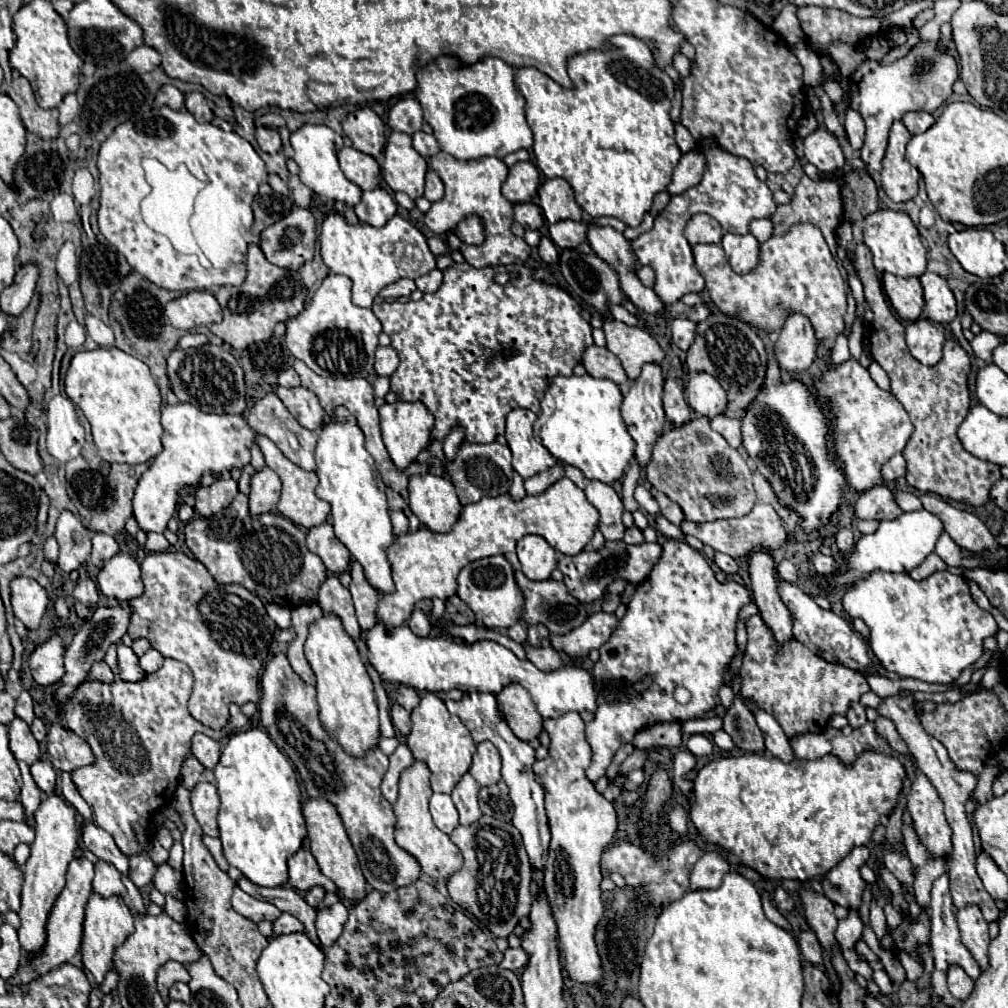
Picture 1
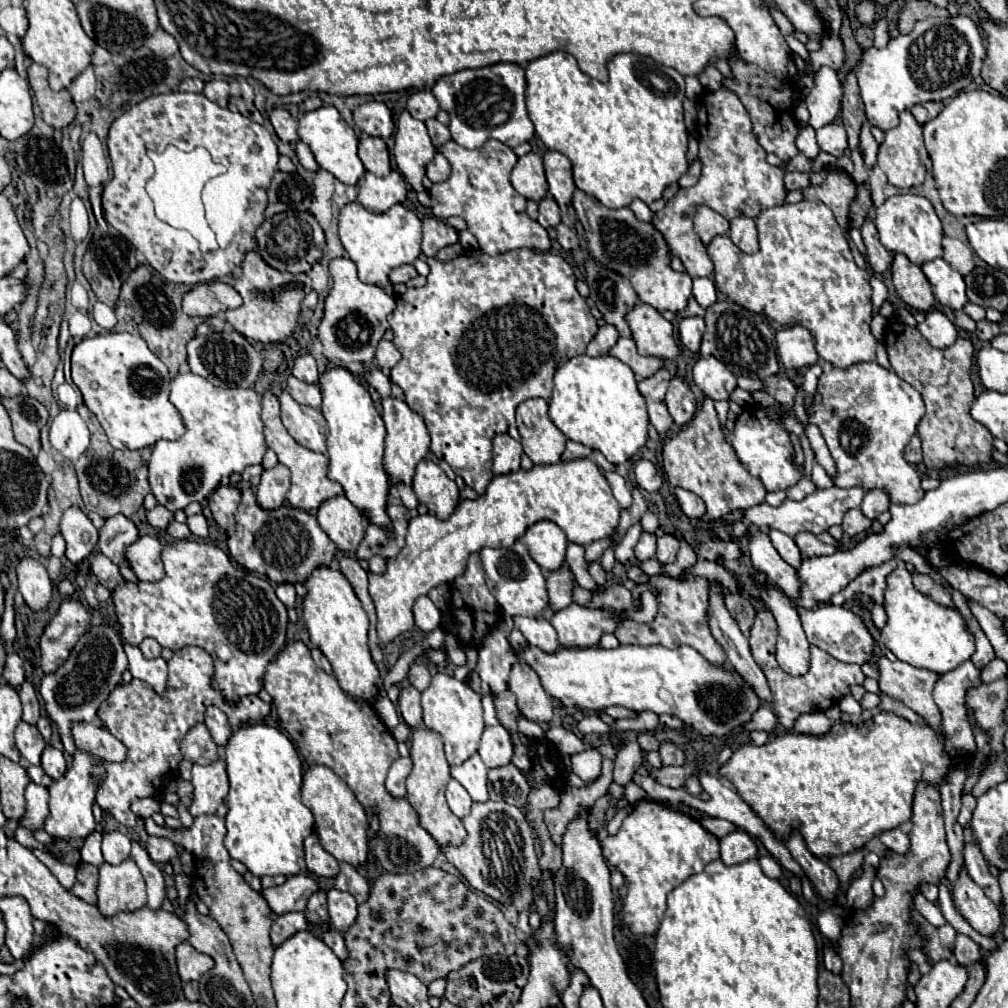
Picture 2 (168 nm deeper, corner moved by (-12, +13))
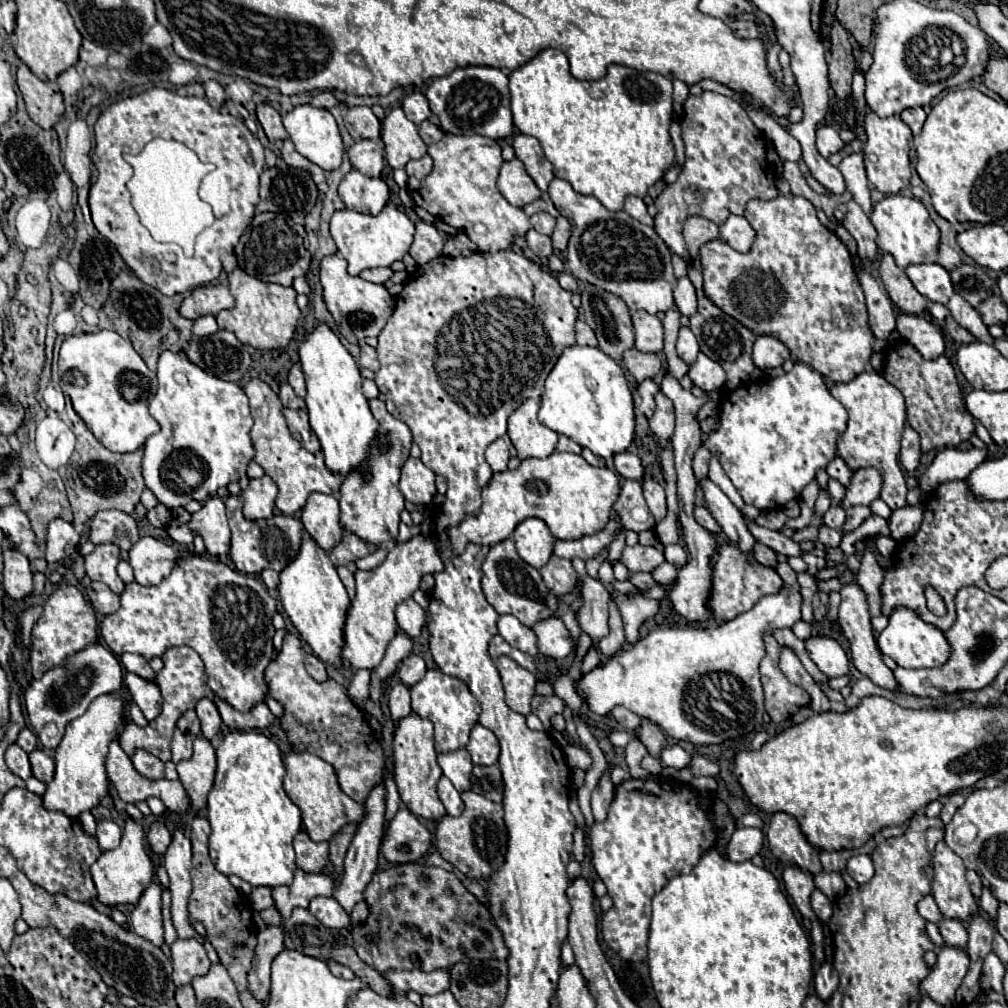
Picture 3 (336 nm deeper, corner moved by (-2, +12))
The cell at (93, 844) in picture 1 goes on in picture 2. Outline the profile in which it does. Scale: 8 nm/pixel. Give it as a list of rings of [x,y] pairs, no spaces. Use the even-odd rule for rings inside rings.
[[[133,843],[131,855],[135,857],[135,861],[145,877],[145,883],[147,883],[147,897],[149,897],[147,907],[153,911],[159,911],[165,901],[165,877],[163,877],[161,869],[157,867],[157,863],[151,861],[151,857],[141,849],[139,843]]]

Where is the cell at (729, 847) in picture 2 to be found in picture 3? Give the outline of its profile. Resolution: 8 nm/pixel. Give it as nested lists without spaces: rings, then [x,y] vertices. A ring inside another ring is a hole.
[[[737,828],[725,848],[727,860],[745,862],[751,860],[763,846],[763,832],[759,828]]]

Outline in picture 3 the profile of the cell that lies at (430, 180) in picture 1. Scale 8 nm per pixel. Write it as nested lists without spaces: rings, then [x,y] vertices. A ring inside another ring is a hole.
[[[425,154],[423,158],[419,160],[411,160],[407,166],[405,166],[405,172],[409,176],[415,176],[415,178],[425,178],[429,174],[429,170],[433,170],[433,158],[429,158],[429,154]]]

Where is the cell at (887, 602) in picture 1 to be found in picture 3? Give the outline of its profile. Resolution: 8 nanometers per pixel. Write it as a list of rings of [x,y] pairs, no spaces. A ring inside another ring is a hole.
[[[905,606],[893,610],[887,628],[877,636],[877,646],[885,656],[893,658],[901,668],[937,668],[949,660],[949,642],[945,642],[945,632],[921,620],[913,610]]]

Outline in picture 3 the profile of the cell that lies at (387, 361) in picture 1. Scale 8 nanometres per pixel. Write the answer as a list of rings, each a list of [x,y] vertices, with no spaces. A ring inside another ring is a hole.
[[[363,342],[363,344],[361,344],[361,358],[359,358],[359,364],[361,364],[363,368],[369,368],[369,370],[377,372],[377,370],[379,370],[377,350],[375,350],[375,348],[371,348],[371,346],[367,346],[367,344]]]

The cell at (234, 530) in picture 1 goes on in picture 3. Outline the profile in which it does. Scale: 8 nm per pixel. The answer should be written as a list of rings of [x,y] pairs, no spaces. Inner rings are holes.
[[[229,496],[225,500],[227,506],[227,518],[231,526],[231,560],[239,572],[245,574],[261,574],[265,568],[273,568],[275,572],[281,572],[293,558],[297,558],[301,542],[303,542],[303,524],[285,514],[277,514],[271,518],[261,518],[257,522],[247,520],[241,512],[243,502],[239,496]]]

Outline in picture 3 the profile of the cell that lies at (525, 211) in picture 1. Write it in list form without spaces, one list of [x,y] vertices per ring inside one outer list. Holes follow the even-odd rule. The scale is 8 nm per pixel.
[[[537,212],[537,214],[531,216],[531,224],[533,224],[533,228],[537,232],[551,234],[553,228],[555,228],[555,218],[551,214],[547,214],[547,212]]]

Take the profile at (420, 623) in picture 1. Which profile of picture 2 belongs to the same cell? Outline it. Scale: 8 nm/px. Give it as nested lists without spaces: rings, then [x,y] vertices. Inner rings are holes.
[[[419,597],[415,601],[413,617],[415,617],[415,625],[423,633],[429,633],[429,631],[433,631],[433,629],[437,629],[441,625],[441,613],[439,613],[439,609],[433,605],[433,601],[429,597]]]

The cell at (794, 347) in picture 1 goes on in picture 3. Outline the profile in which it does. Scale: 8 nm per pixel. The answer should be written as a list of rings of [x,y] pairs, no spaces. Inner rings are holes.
[[[757,336],[753,346],[753,362],[759,370],[779,368],[785,360],[791,360],[791,354],[781,340],[773,336]]]

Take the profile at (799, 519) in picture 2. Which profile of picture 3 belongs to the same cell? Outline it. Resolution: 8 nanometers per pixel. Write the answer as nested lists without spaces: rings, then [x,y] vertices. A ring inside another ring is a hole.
[[[863,468],[857,470],[849,482],[849,486],[845,486],[845,498],[843,502],[839,502],[841,508],[851,508],[857,504],[871,504],[881,490],[881,476],[875,468]]]

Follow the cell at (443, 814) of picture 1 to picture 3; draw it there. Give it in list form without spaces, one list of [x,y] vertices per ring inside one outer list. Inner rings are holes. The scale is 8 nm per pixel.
[[[441,776],[439,784],[437,784],[437,792],[439,792],[439,798],[445,804],[445,810],[449,816],[459,816],[463,812],[461,794],[455,790],[455,786],[445,776]]]

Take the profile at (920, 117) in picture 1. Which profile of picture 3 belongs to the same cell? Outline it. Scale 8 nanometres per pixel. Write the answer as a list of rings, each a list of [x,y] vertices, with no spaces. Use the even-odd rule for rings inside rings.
[[[922,107],[909,108],[909,110],[901,112],[901,120],[913,130],[913,134],[917,134],[921,130],[926,116],[927,114]]]

